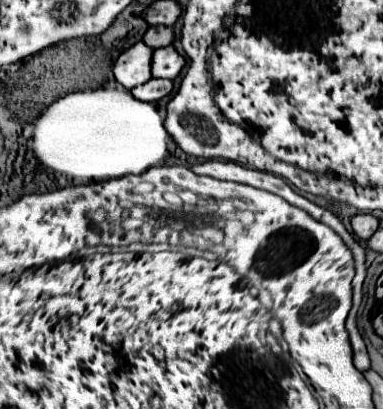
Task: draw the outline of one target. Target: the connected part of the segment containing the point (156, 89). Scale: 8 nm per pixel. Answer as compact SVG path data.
M151 78L149 82L133 88L131 94L135 94L135 98L141 100L141 102L157 102L157 100L165 98L171 90L173 90L171 80L155 80L155 78Z

